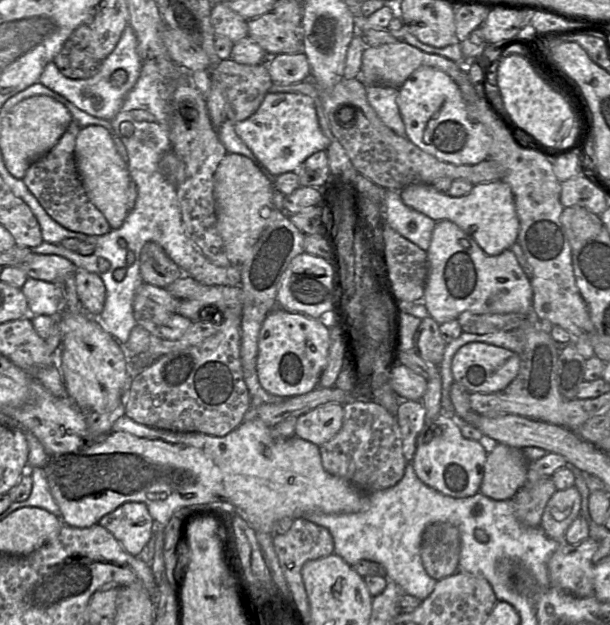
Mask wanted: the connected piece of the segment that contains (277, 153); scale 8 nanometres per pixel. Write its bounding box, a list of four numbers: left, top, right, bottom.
[217,92,330,213]

